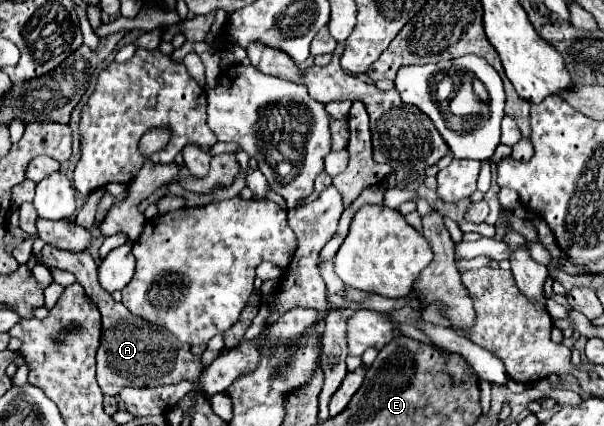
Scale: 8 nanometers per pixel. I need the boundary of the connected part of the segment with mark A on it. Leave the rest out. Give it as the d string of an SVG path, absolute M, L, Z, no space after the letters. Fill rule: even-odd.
M49 244L43 246L43 264L73 272L77 282L85 288L87 296L97 304L103 316L103 340L97 350L97 382L107 396L117 396L123 386L161 386L177 384L181 380L199 382L205 366L201 358L191 354L189 346L167 334L167 330L153 328L143 318L131 314L121 302L115 302L99 284L99 270L89 252L65 252Z

